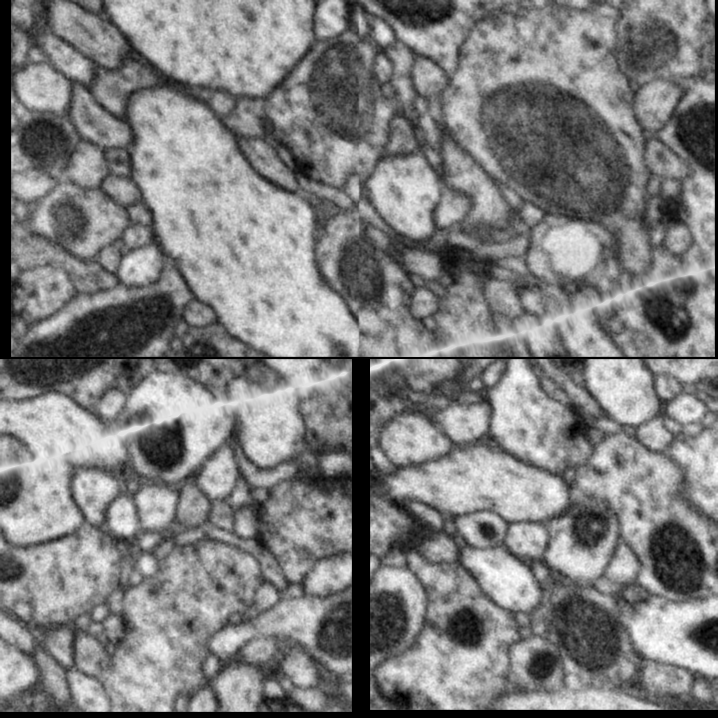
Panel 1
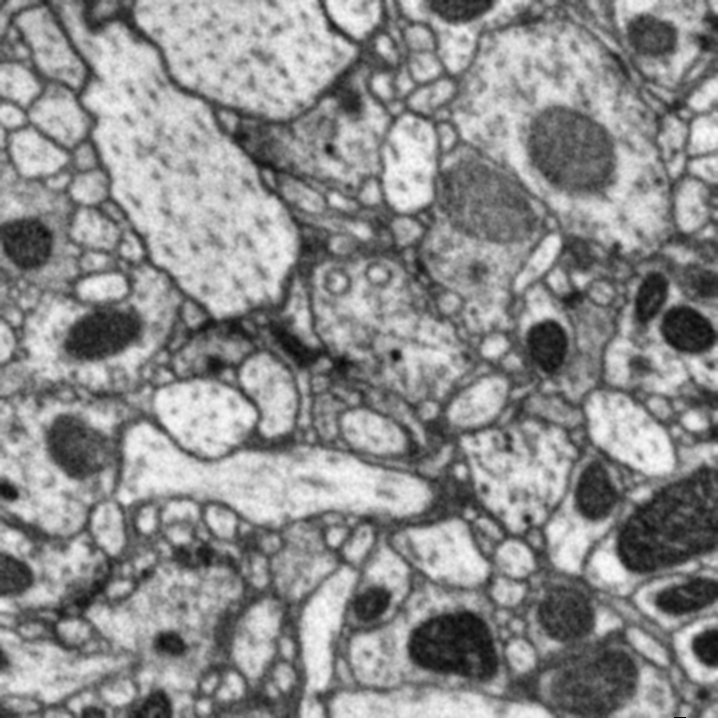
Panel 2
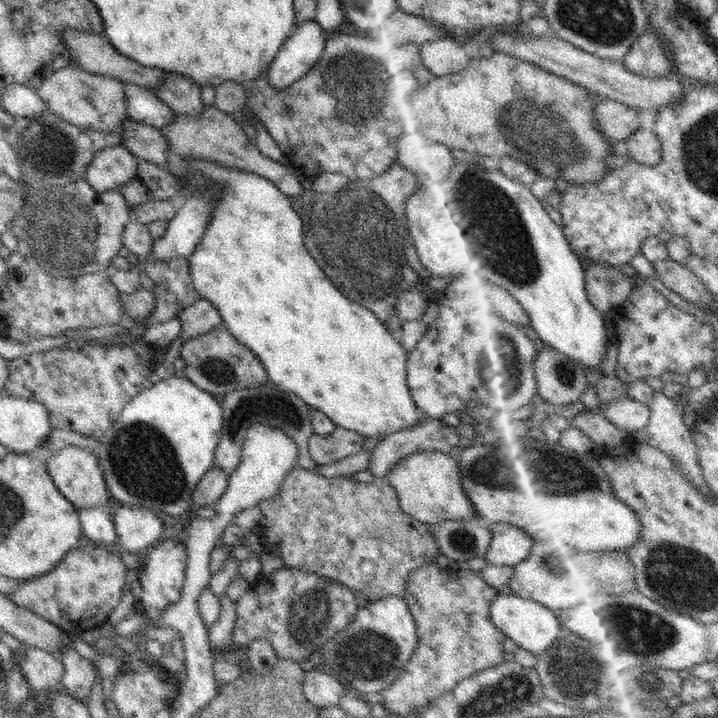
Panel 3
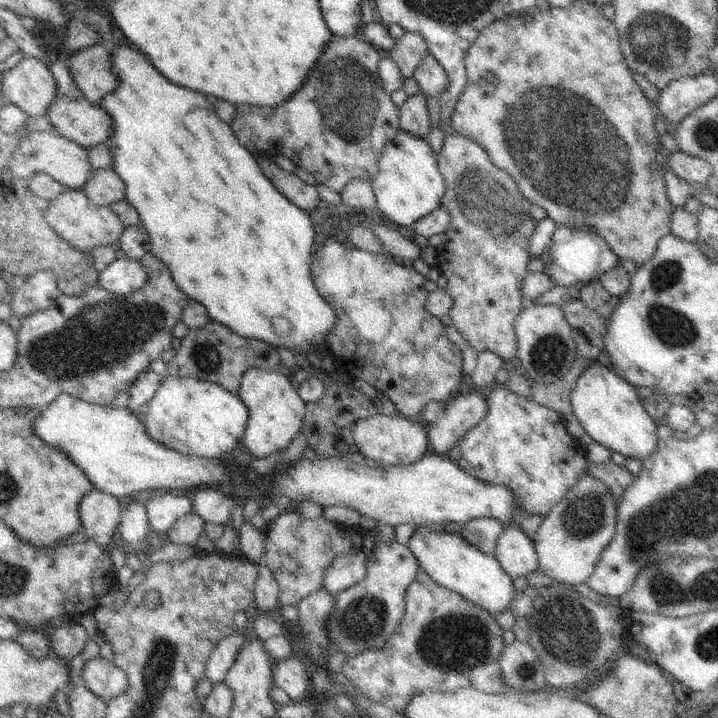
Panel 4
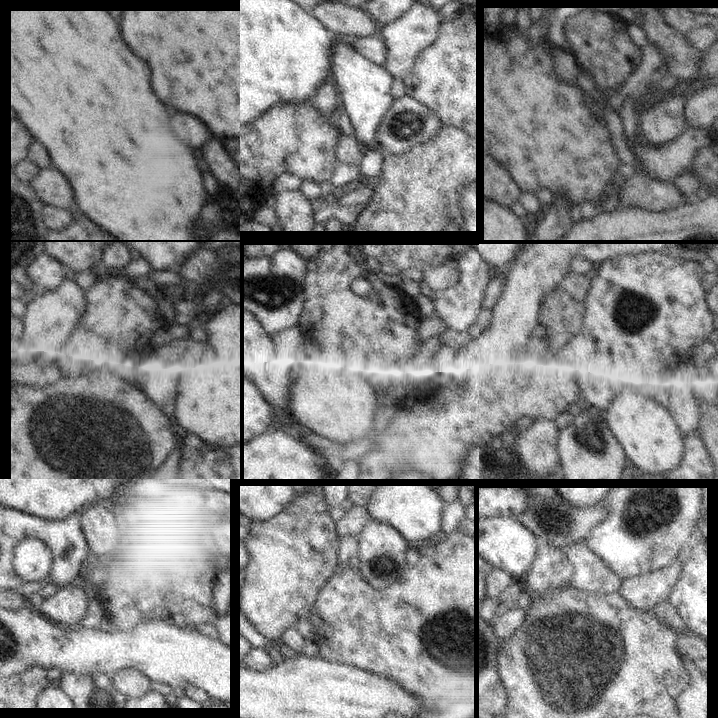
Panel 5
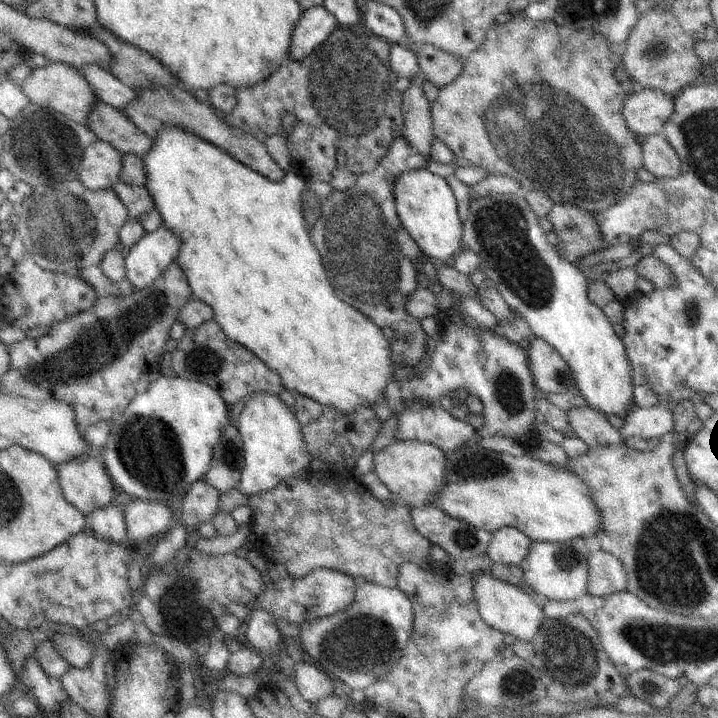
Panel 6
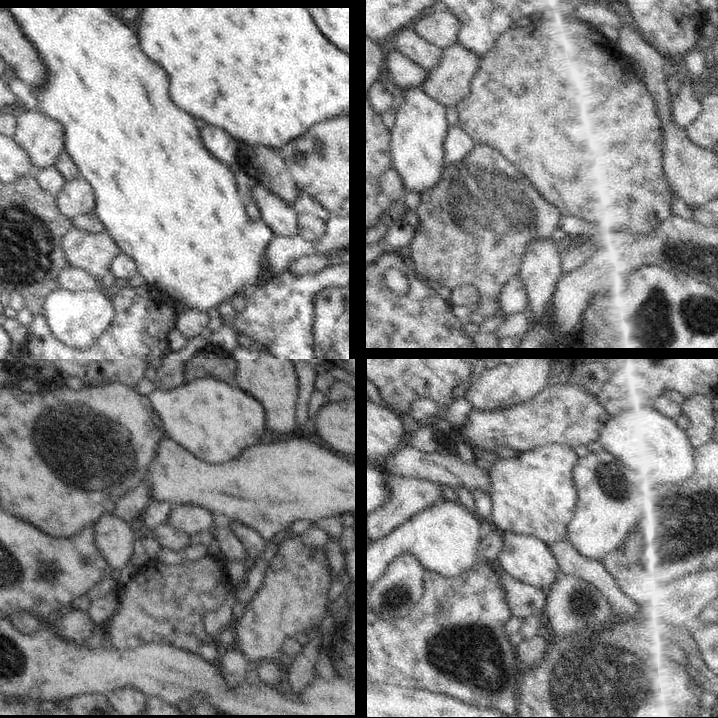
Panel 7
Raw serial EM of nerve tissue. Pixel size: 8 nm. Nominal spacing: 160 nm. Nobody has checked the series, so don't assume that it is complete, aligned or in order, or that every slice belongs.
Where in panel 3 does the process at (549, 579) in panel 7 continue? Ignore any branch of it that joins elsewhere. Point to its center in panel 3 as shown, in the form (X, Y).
(510, 547)

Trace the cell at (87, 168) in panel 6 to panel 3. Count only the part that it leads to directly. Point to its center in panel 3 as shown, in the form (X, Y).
(110, 171)

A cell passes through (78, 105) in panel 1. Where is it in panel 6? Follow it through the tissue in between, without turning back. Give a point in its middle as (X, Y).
(106, 123)

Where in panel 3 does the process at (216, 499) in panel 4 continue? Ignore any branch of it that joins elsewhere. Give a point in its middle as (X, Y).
(242, 409)

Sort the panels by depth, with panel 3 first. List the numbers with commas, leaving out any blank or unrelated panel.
3, 6, 1, 4, 2, 7, 5

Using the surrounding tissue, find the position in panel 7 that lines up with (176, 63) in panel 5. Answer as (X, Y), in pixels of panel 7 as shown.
(203, 76)

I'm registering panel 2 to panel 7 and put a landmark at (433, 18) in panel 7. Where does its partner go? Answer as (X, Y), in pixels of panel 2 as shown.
(426, 24)

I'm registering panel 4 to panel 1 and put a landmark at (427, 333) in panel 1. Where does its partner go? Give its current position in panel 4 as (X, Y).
(436, 332)

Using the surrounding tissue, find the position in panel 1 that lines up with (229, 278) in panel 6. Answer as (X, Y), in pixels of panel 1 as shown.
(233, 277)

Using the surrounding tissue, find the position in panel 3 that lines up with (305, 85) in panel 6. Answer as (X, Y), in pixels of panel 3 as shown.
(307, 89)

